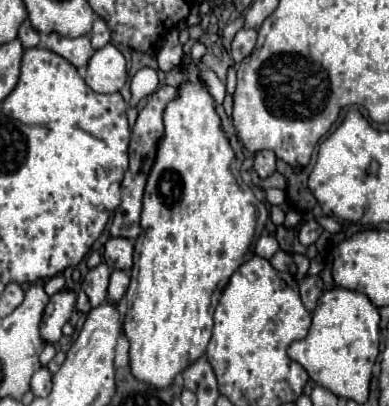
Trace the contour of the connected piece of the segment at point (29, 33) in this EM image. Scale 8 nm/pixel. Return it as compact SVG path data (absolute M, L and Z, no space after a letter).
M21 24L17 38L21 40L23 48L35 48L39 44L39 34L29 24Z

